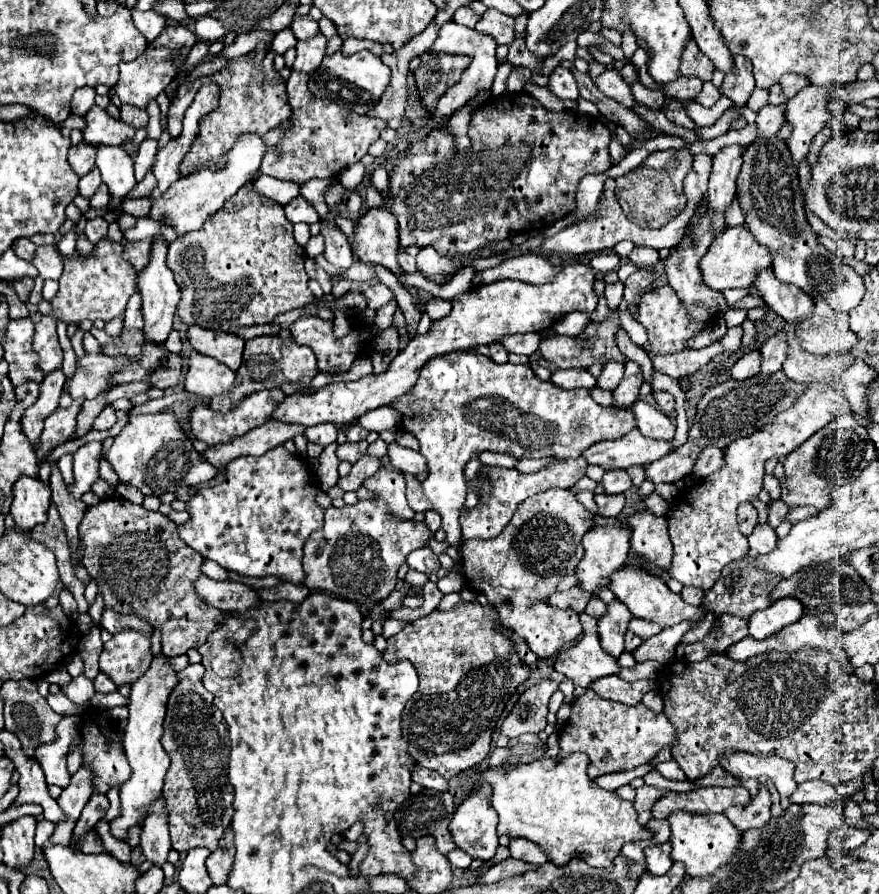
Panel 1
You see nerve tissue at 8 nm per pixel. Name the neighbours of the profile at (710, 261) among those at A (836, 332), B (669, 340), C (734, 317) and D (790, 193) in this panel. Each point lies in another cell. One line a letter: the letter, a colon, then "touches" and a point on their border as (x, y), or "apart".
A: apart
B: apart
C: apart
D: touches (761, 244)

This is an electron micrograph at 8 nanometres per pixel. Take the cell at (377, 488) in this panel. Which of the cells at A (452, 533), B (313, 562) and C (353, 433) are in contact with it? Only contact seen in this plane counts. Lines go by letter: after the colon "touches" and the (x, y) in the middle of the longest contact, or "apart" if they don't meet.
A: apart
B: touches (389, 513)
C: apart

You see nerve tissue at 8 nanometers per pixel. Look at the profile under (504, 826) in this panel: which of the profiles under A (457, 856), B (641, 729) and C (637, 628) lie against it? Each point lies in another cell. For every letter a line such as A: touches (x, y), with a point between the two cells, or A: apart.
A: apart
B: touches (586, 755)
C: apart

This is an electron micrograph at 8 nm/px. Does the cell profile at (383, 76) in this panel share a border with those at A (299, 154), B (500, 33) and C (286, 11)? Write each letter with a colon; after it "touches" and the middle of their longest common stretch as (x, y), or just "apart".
A: touches (331, 101)
B: apart
C: apart

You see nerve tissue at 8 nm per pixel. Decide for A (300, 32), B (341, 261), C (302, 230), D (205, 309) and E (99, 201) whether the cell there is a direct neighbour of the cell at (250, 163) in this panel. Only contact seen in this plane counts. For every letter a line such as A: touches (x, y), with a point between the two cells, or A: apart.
A: apart
B: apart
C: apart
D: touches (216, 210)
E: apart

